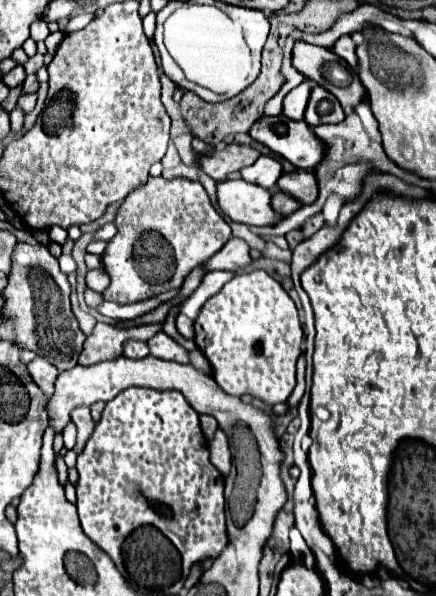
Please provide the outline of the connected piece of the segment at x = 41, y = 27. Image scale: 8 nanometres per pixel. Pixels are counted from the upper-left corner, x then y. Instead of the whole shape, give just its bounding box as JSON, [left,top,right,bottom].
[31,19,49,41]

